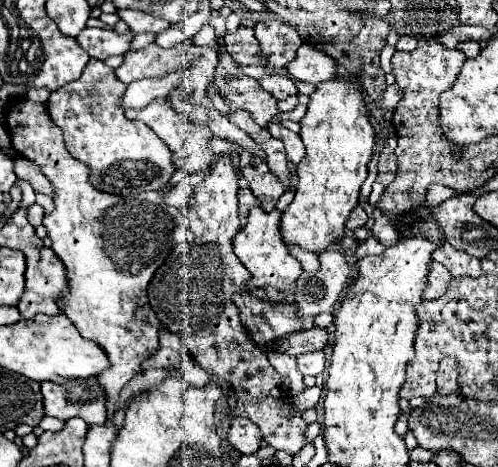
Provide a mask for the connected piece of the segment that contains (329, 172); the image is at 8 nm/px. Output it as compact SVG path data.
M333 78L329 82L317 84L317 90L311 96L311 102L307 106L307 114L299 122L299 126L301 126L299 136L307 148L307 154L297 166L295 198L289 204L289 208L283 212L281 226L279 226L281 240L287 244L287 248L309 250L319 256L327 248L329 250L335 248L335 244L339 244L339 240L345 236L345 222L347 222L351 210L359 202L359 192L367 178L367 164L375 150L375 130L367 118L367 112L369 112L369 108L365 106L365 102L361 98L357 82Z

